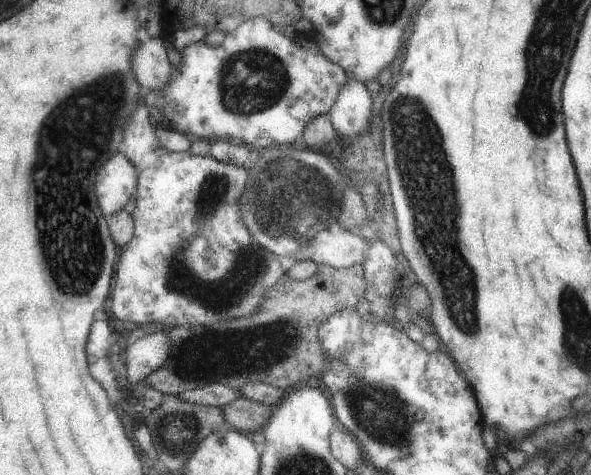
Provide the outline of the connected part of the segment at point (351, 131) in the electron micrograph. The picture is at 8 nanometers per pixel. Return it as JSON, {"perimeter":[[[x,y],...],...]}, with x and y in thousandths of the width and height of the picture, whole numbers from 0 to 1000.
{"perimeter":[[[585,164],[582,183],[569,200],[562,229],[555,229],[555,255],[575,293],[596,295],[619,272],[626,246],[626,200],[619,181],[602,166]]]}

